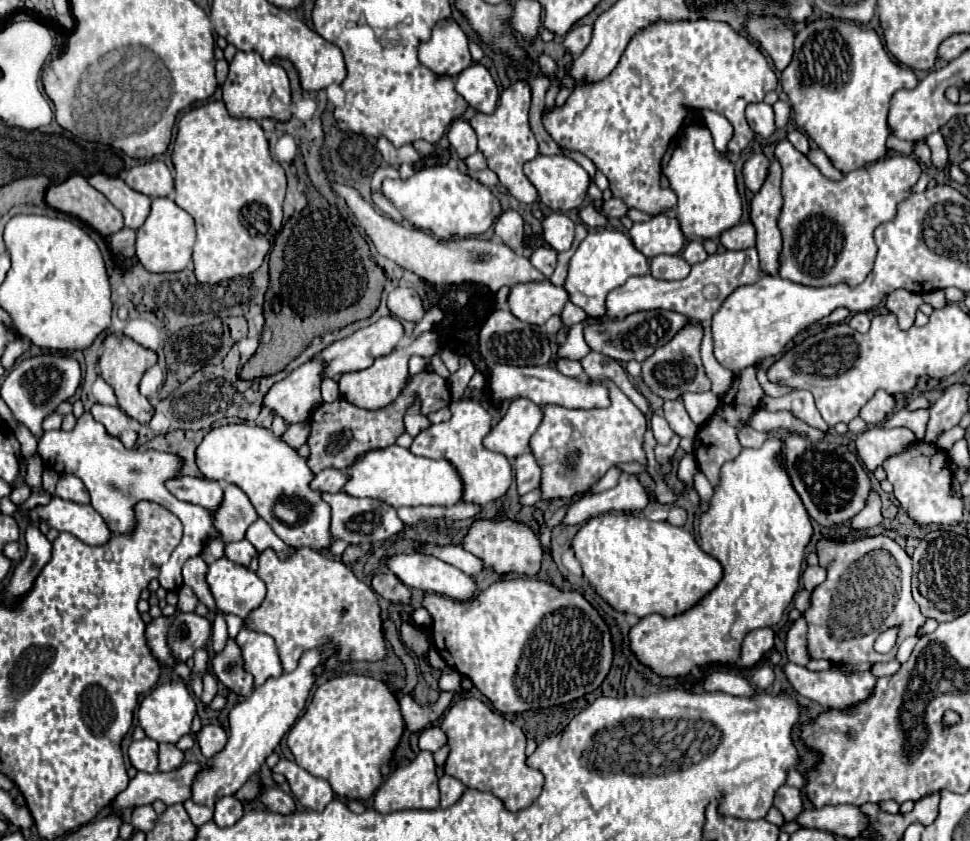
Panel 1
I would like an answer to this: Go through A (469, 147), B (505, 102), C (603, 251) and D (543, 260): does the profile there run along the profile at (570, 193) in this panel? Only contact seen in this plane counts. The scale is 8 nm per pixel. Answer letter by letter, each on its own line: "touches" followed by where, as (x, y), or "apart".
A: apart
B: touches (528, 178)
C: apart
D: apart

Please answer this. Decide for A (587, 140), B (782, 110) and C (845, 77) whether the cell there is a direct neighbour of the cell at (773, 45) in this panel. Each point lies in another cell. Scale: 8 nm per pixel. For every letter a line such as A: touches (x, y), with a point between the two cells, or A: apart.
A: touches (760, 48)
B: apart
C: touches (792, 55)

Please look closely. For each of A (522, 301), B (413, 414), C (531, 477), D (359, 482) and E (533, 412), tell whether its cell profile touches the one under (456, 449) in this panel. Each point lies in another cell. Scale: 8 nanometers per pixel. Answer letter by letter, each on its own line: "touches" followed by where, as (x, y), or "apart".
A: apart
B: touches (422, 429)
C: touches (512, 471)
D: touches (442, 459)
E: touches (491, 449)

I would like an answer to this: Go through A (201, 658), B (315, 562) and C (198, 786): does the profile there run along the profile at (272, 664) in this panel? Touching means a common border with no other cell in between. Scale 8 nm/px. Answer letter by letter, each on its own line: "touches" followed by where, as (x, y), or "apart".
A: apart
B: touches (274, 643)
C: touches (269, 679)

